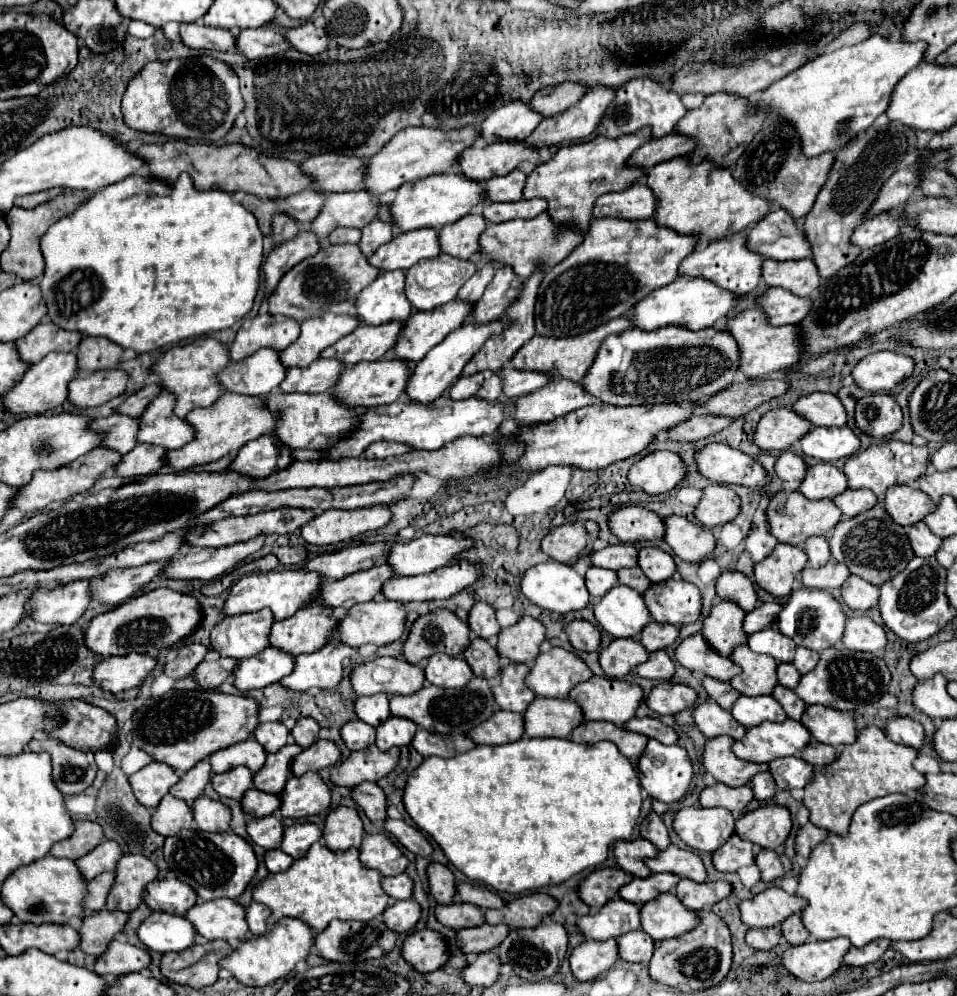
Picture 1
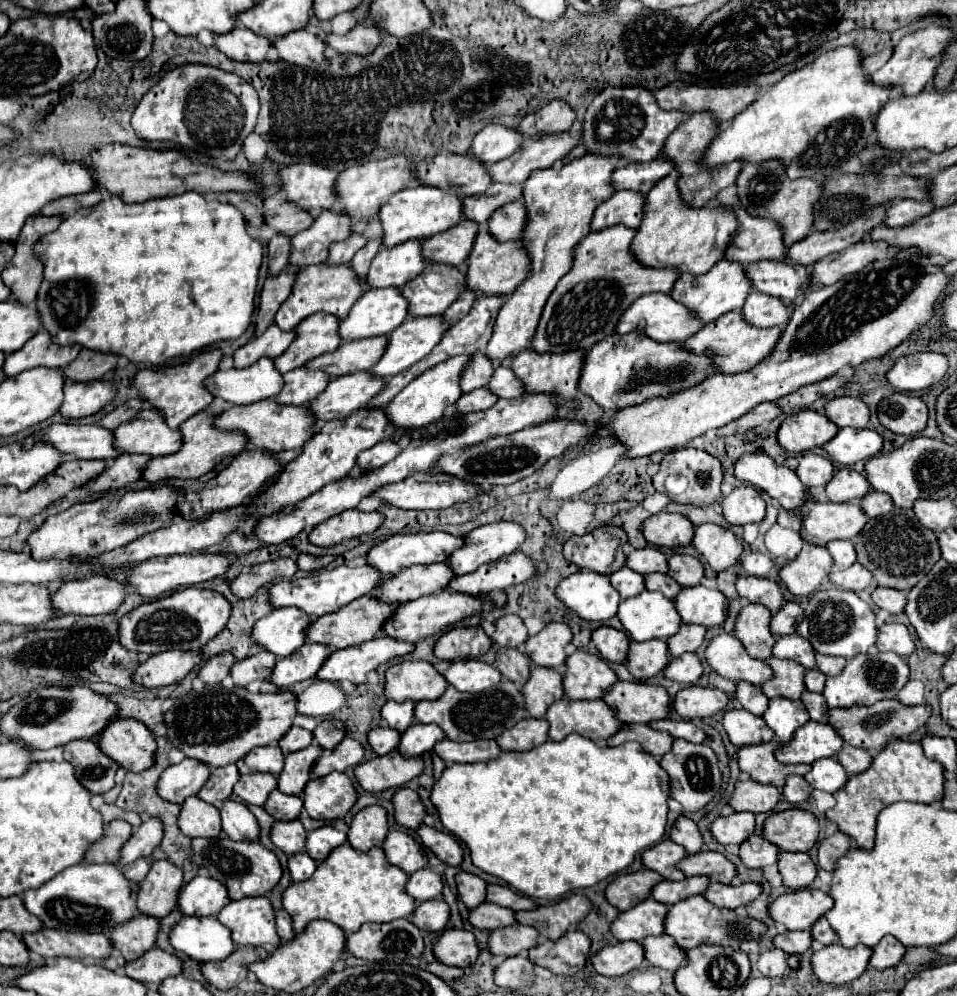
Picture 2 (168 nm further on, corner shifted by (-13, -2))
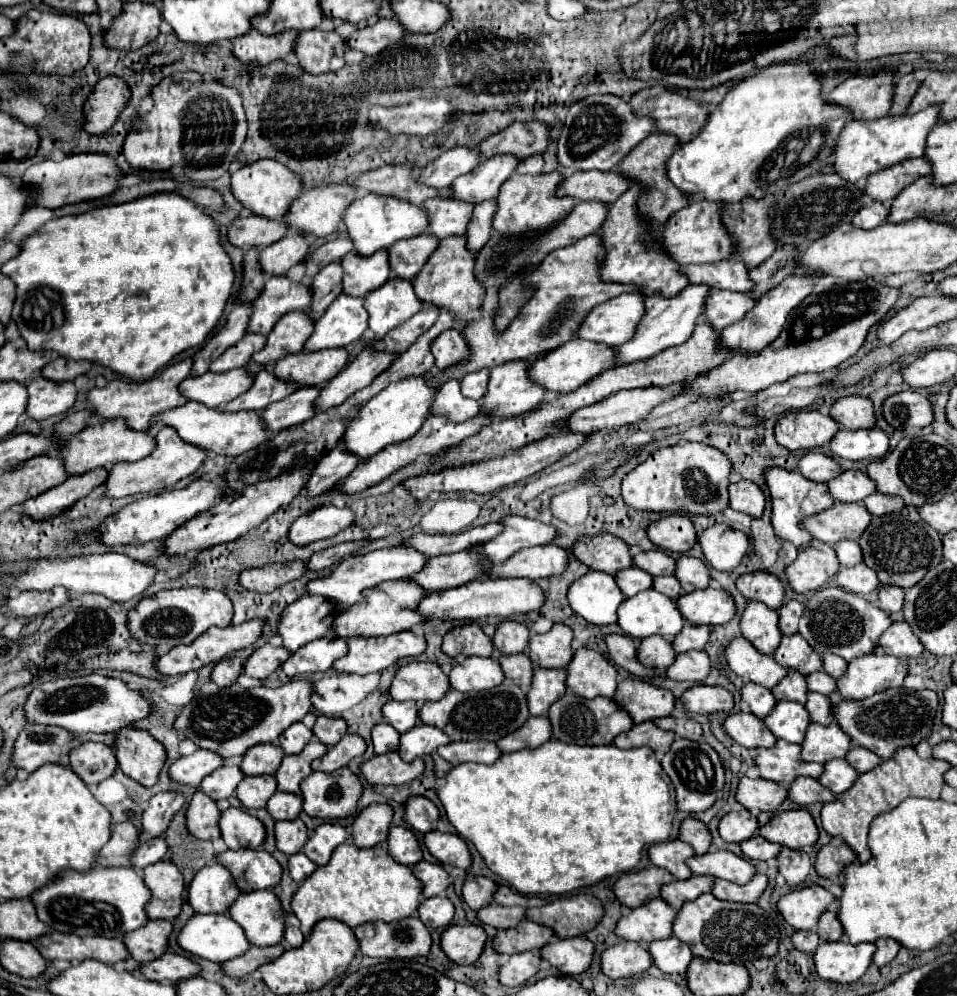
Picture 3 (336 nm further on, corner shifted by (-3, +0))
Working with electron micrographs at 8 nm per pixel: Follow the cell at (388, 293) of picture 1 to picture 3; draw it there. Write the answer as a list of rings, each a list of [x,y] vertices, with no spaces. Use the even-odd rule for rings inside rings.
[[[345,292],[327,308],[321,320],[315,322],[315,332],[305,344],[305,350],[325,350],[347,346],[363,336],[369,326],[369,316],[361,296],[347,296]]]

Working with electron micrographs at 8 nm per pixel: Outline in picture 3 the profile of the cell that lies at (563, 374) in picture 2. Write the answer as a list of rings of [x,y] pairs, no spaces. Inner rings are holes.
[[[511,360],[491,368],[483,412],[513,418],[535,410],[545,398],[545,388],[529,378],[529,368],[527,360]]]

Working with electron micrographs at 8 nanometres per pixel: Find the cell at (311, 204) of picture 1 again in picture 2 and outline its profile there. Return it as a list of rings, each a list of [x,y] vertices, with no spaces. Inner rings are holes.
[[[283,202],[281,206],[277,206],[273,210],[265,210],[263,220],[277,234],[283,234],[287,238],[295,236],[297,232],[301,232],[313,224],[313,218],[309,218],[309,214],[305,214],[305,210],[297,210],[297,206],[289,206],[289,202]]]

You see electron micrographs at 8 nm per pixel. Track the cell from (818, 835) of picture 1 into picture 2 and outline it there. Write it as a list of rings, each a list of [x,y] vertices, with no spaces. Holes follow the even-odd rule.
[[[837,832],[829,838],[825,838],[819,846],[819,866],[827,872],[833,872],[837,858],[845,856],[849,852],[849,848],[851,848],[851,840],[843,832]]]

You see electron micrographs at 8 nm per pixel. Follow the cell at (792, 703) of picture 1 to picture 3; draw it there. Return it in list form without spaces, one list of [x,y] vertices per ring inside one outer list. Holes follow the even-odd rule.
[[[809,692],[807,694],[807,704],[805,710],[809,712],[811,722],[819,722],[823,726],[833,722],[833,704],[829,702],[827,696],[817,694],[817,692]]]

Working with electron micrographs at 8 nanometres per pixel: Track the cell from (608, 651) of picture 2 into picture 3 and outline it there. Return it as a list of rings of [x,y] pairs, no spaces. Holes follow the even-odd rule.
[[[609,634],[603,638],[605,644],[607,644],[607,656],[609,660],[615,664],[615,666],[621,666],[625,668],[627,672],[631,672],[633,676],[639,676],[639,678],[645,678],[645,676],[651,676],[653,670],[651,668],[643,668],[637,660],[637,648],[635,648],[635,642],[633,638],[629,636],[619,636],[619,634]]]

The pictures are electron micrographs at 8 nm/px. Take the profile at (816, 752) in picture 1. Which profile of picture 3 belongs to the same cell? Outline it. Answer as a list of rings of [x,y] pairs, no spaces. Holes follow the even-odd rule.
[[[855,746],[855,748],[851,748],[849,752],[847,752],[847,756],[845,756],[845,760],[859,772],[859,774],[863,774],[863,772],[869,772],[869,770],[873,770],[881,760],[879,760],[879,756],[877,754],[873,754],[873,752],[869,752],[867,748],[861,748],[861,746]]]

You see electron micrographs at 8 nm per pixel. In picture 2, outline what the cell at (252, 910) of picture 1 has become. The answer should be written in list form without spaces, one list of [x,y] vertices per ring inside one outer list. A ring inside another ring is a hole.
[[[285,910],[277,912],[277,933],[281,940],[292,940],[295,936],[291,926],[291,916],[287,916]]]

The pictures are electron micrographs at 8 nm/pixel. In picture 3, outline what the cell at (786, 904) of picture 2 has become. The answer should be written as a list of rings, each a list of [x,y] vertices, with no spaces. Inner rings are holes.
[[[805,886],[779,898],[777,910],[795,930],[815,930],[821,912],[835,900],[831,892],[821,886]]]

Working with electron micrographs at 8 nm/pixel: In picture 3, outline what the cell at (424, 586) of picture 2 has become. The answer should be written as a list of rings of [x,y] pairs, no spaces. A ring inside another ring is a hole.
[[[467,550],[427,560],[423,572],[415,572],[415,576],[409,576],[409,580],[415,580],[415,584],[429,592],[441,592],[481,578],[483,572],[485,572],[483,556]]]

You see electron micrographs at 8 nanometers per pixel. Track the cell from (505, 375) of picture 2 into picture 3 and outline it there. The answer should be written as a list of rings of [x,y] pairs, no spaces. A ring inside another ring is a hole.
[[[487,368],[479,370],[479,372],[469,372],[461,382],[461,392],[463,392],[463,396],[481,402],[487,392],[487,384],[489,384],[489,370]]]

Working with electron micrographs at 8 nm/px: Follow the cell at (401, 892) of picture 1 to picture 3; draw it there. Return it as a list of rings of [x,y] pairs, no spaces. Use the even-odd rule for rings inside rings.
[[[421,860],[411,870],[423,882],[423,898],[443,894],[445,888],[449,886],[449,876],[441,864],[431,864],[431,862]]]

